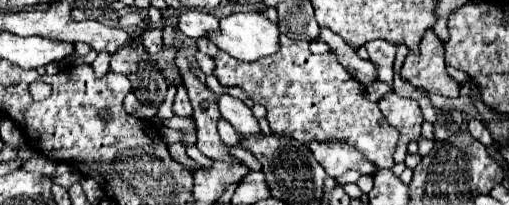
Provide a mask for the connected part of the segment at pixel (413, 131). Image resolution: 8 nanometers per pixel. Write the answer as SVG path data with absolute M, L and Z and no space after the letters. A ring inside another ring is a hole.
M387 93L377 101L377 105L383 117L393 123L393 127L399 127L401 137L395 149L395 163L403 163L407 155L407 143L421 139L421 125L425 121L421 115L421 107L417 101L397 97L395 93Z

